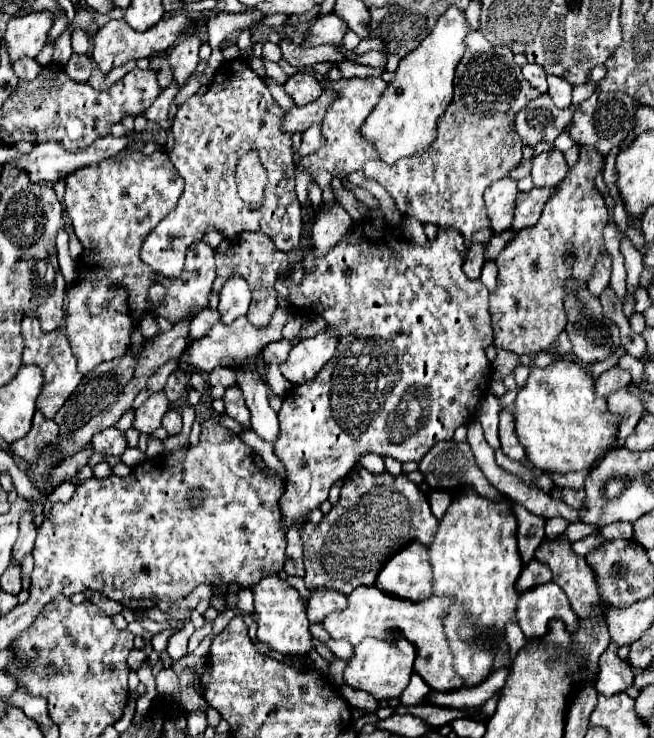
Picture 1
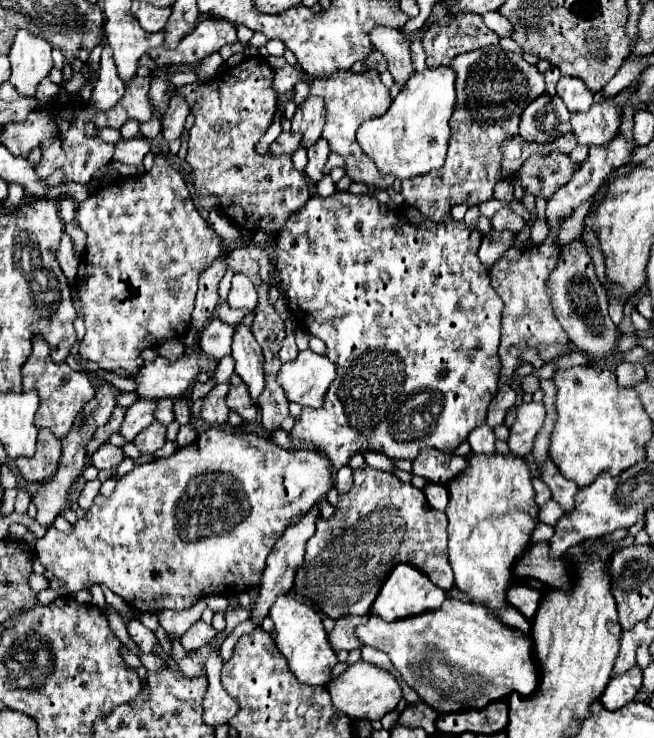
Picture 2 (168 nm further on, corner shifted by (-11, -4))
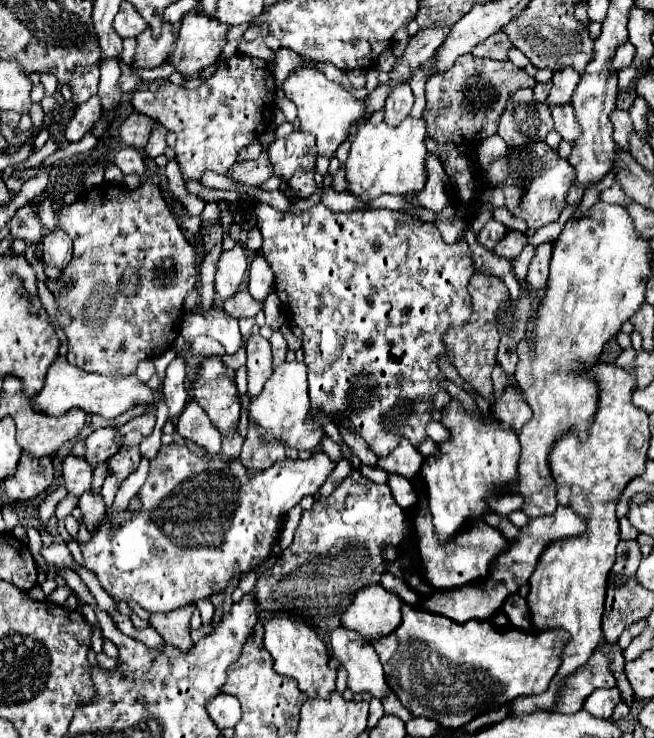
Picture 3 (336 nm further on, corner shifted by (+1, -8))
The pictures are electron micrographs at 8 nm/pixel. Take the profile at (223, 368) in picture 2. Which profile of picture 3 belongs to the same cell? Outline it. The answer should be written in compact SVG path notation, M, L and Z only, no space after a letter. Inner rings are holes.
M243 336L243 346L240 348L239 352L236 354L230 356L228 354L225 354L221 357L221 360L223 364L227 367L233 368L235 371L238 370L240 367L246 365L246 349L245 344L246 340L248 339L247 336Z

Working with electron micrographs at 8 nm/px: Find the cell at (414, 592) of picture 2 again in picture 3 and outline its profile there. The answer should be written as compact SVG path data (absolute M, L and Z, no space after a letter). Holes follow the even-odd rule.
M382 584L364 586L342 614L342 626L358 630L370 642L372 638L386 636L400 626L402 606L404 600Z

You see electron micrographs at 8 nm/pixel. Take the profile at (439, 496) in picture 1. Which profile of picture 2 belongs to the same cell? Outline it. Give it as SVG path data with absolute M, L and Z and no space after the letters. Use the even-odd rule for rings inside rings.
M428 482L428 484L422 488L422 492L424 492L424 496L426 496L426 500L428 500L428 504L430 504L432 508L436 508L436 510L440 510L440 512L446 510L446 506L448 506L448 490L446 490L442 484L432 484L432 482Z

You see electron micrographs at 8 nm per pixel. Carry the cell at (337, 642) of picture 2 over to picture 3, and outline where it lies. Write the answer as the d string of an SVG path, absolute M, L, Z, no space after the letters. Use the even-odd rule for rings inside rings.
M338 626L336 630L330 632L330 648L332 648L332 656L336 660L340 660L340 664L348 670L348 688L352 692L362 692L362 690L368 690L372 696L380 698L382 704L384 704L384 714L390 714L390 716L398 716L402 718L404 722L412 718L412 714L402 706L402 702L398 700L398 696L388 688L386 684L386 678L384 678L384 672L382 672L382 664L380 664L380 658L376 654L376 650L372 648L370 642L366 642L360 632L352 632L344 626Z

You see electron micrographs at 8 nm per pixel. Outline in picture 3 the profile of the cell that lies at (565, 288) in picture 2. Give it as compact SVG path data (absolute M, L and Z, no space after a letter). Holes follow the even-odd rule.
M540 244L536 250L536 256L530 262L526 282L532 290L540 292L542 288L548 286L548 266L550 266L550 256L552 256L552 244Z

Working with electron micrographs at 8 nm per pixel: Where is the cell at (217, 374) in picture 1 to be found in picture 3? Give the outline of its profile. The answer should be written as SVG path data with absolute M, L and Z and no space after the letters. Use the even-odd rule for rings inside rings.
M194 400L188 402L184 412L180 414L176 430L182 438L204 446L208 454L220 452L220 432L216 430L212 420L208 420L208 414Z

